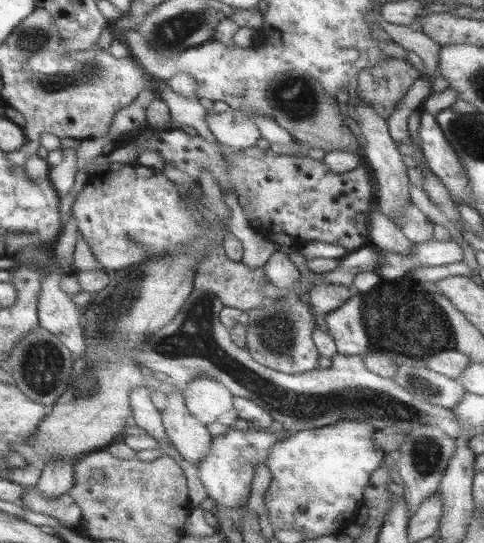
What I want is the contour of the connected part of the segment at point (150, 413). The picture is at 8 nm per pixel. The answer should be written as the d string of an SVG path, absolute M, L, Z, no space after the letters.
M138 386L131 391L130 401L134 410L132 422L148 430L155 439L171 442L163 423L163 411L154 404L151 392L146 386Z

